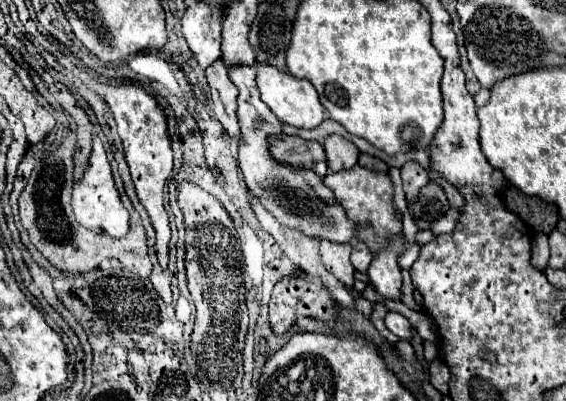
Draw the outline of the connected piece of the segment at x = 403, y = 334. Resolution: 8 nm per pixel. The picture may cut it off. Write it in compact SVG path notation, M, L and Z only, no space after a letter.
M388 311L386 317L384 317L384 323L386 323L386 327L388 327L394 335L398 335L400 339L410 339L410 337L412 337L410 321L408 321L404 315L394 313L394 311Z

